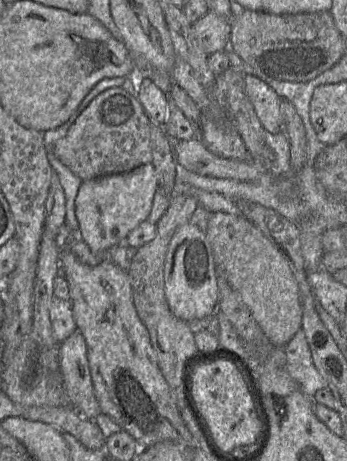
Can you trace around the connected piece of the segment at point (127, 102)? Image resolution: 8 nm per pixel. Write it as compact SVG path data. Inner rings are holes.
M122 87L110 88L94 97L79 114L67 134L55 143L54 154L82 181L128 172L152 162L150 127L151 122L135 95Z

